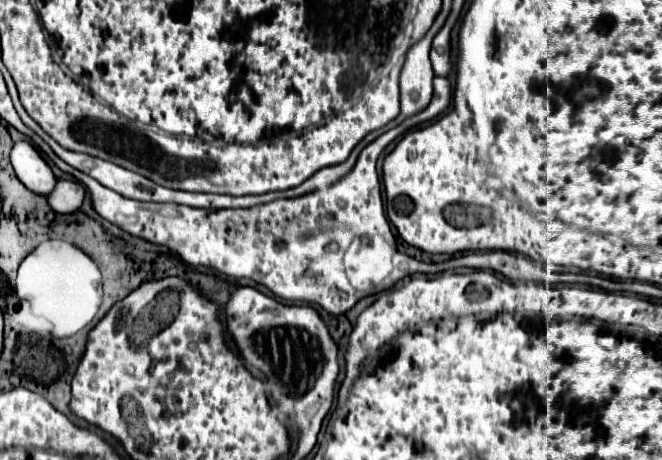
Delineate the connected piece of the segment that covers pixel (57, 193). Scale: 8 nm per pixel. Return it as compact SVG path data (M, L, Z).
M57 180L55 188L47 194L49 206L59 214L77 212L85 198L85 188L75 180Z

